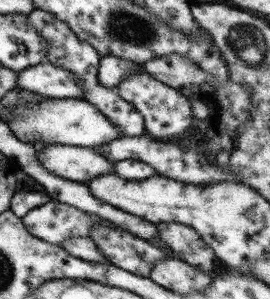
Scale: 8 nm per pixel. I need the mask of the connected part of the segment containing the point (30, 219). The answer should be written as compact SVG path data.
M51 199L20 218L22 225L33 237L58 246L70 237L87 238L90 229L98 222L113 226L96 215Z

